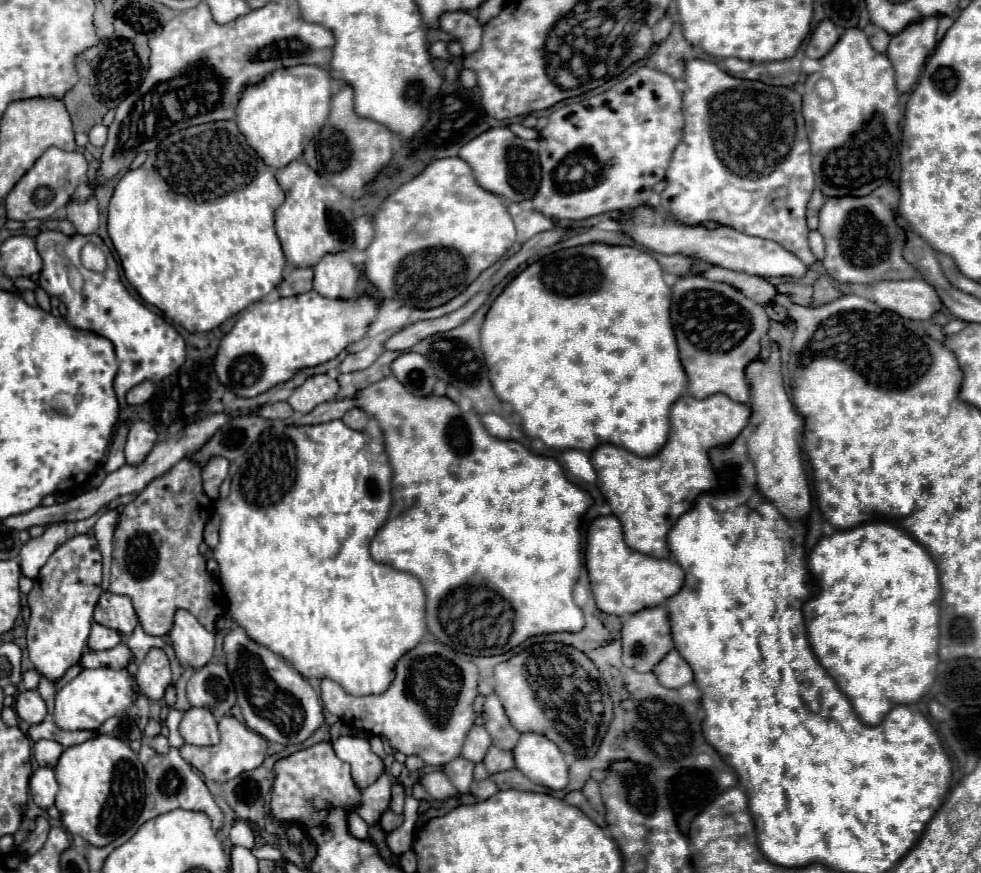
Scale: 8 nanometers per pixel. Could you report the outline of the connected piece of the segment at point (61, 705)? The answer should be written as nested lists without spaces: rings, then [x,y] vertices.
[[[83,669],[73,681],[69,681],[65,687],[59,689],[55,699],[55,723],[61,725],[61,729],[97,729],[101,727],[109,717],[123,715],[131,705],[133,685],[127,669]]]

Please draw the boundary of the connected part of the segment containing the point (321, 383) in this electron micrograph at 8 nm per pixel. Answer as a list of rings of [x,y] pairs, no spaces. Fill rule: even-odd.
[[[315,375],[315,377],[309,377],[301,387],[293,391],[293,395],[289,397],[289,405],[297,413],[309,413],[319,403],[333,401],[337,391],[339,391],[339,383],[333,377]]]

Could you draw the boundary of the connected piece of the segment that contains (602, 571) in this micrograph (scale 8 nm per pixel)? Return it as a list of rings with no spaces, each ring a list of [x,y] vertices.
[[[615,515],[599,517],[591,523],[587,531],[585,559],[591,589],[595,593],[595,603],[603,613],[631,615],[647,607],[665,605],[667,599],[677,595],[685,585],[685,573],[675,561],[655,559],[627,547],[627,543],[623,541],[621,523]]]

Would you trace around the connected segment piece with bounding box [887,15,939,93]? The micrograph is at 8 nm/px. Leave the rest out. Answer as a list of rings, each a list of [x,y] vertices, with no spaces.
[[[937,15],[921,19],[917,23],[911,23],[903,33],[891,37],[887,57],[895,69],[899,93],[913,89],[929,53],[935,49],[937,21]]]

